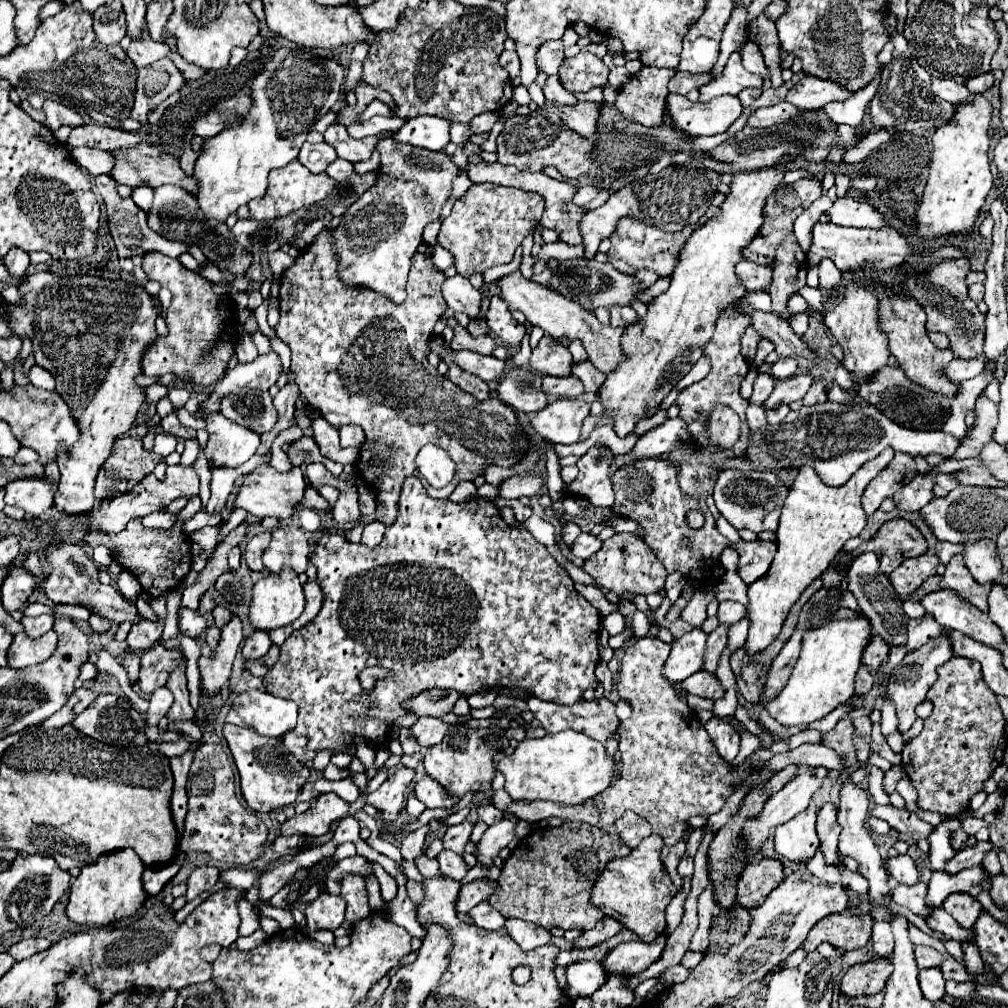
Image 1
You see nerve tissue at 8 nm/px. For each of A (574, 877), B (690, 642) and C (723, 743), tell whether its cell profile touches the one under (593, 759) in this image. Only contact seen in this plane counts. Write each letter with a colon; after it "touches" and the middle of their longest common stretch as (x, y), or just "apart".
A: apart
B: apart
C: apart

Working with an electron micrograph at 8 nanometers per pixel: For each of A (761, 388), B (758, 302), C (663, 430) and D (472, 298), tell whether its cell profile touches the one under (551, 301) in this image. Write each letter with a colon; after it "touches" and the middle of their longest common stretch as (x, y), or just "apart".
A: apart
B: apart
C: apart
D: apart

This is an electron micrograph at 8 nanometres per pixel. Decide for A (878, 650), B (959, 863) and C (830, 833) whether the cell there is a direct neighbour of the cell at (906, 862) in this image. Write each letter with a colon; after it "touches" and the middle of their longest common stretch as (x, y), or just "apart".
A: apart
B: apart
C: apart

